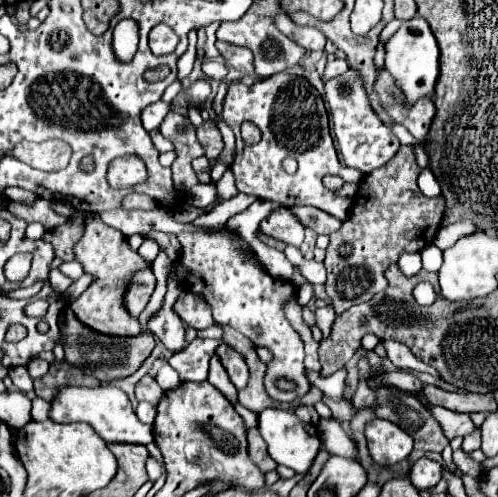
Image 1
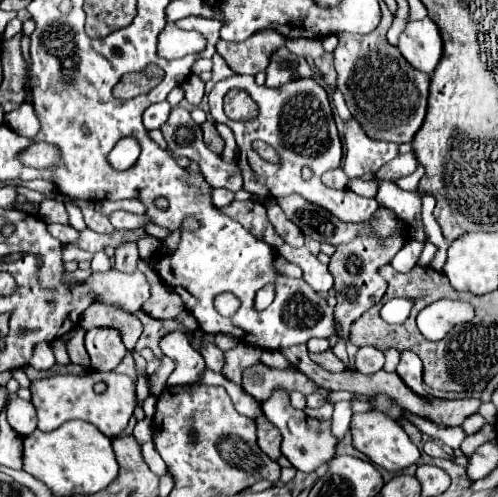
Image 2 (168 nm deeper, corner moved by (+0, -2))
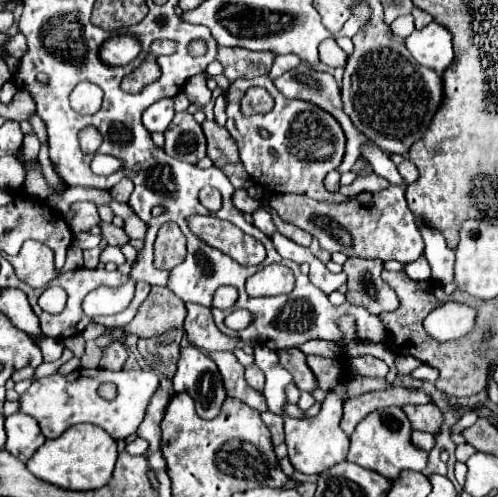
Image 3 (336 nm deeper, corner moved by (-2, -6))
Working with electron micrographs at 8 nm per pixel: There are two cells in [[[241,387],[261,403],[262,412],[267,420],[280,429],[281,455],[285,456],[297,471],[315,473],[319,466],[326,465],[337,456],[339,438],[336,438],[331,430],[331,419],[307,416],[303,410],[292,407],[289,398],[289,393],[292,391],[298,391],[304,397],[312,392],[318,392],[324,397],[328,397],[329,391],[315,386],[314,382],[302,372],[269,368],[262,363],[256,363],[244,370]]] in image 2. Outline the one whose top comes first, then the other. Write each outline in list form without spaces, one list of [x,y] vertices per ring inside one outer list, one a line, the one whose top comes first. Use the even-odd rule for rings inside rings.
[[[256,363],[244,370],[241,387],[259,403],[268,399],[275,388],[286,389],[289,393],[298,391],[304,397],[312,392],[323,394],[324,397],[329,396],[329,391],[315,386],[302,372],[269,368],[262,363]]]
[[[275,388],[268,399],[261,402],[265,417],[281,433],[281,455],[285,456],[290,465],[303,473],[315,473],[319,466],[326,465],[335,458],[339,438],[331,430],[331,419],[318,419],[307,416],[303,410],[292,407],[289,392]]]

